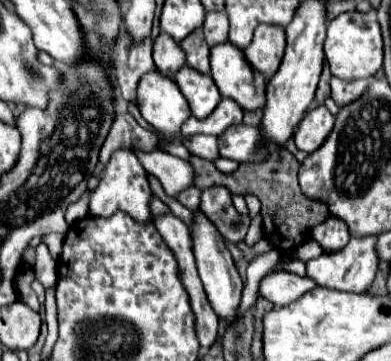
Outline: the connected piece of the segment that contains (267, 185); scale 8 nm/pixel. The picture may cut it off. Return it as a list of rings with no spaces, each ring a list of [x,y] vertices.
[[[286,147],[272,149],[266,161],[242,163],[230,175],[220,173],[212,161],[204,161],[200,157],[190,157],[190,163],[192,163],[194,171],[196,171],[194,185],[200,187],[200,189],[208,189],[208,185],[224,185],[234,195],[246,195],[246,193],[256,195],[260,199],[260,203],[262,203],[260,213],[262,213],[264,237],[280,253],[284,253],[288,249],[294,249],[300,243],[304,243],[310,237],[312,227],[326,221],[326,217],[330,215],[328,205],[304,197],[304,193],[302,193],[302,189],[298,185],[298,177],[296,177],[300,163]]]

